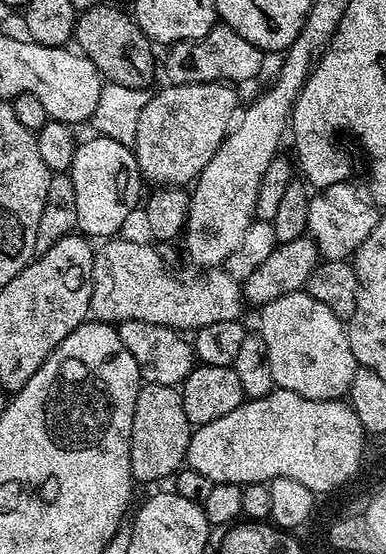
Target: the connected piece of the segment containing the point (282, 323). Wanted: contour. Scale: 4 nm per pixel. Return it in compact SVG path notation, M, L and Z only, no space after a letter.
M305 290L290 292L273 302L262 305L257 331L263 337L265 350L269 350L269 370L273 370L276 388L301 394L314 400L343 400L351 391L353 374L356 370L355 355L349 346L349 338L344 321L329 310L329 306L317 302Z

